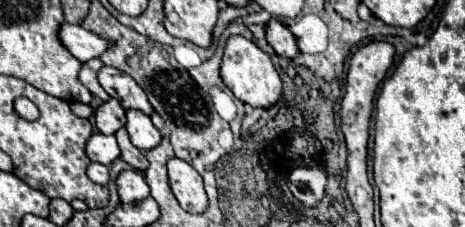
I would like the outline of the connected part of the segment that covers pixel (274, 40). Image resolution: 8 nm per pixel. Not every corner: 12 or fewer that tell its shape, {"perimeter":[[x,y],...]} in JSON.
{"perimeter":[[280,20],[266,26],[266,40],[282,58],[300,50],[294,34]]}

